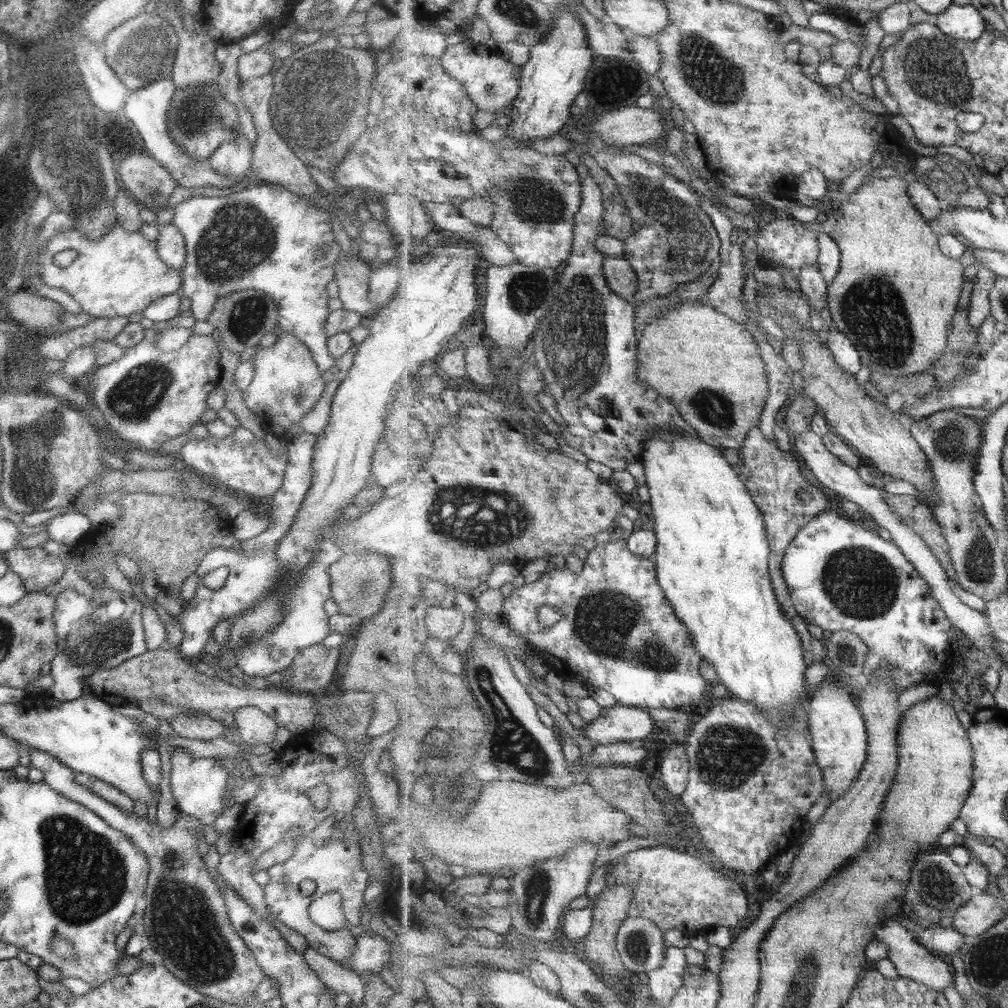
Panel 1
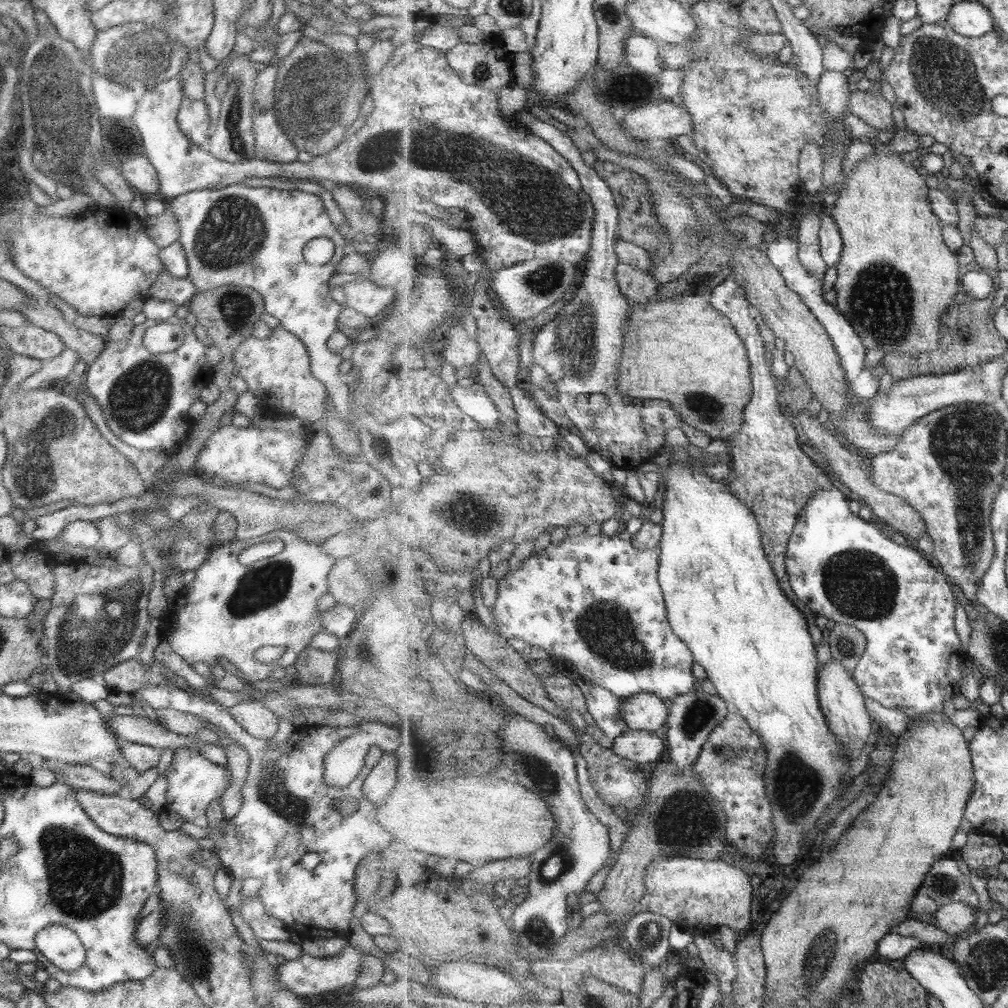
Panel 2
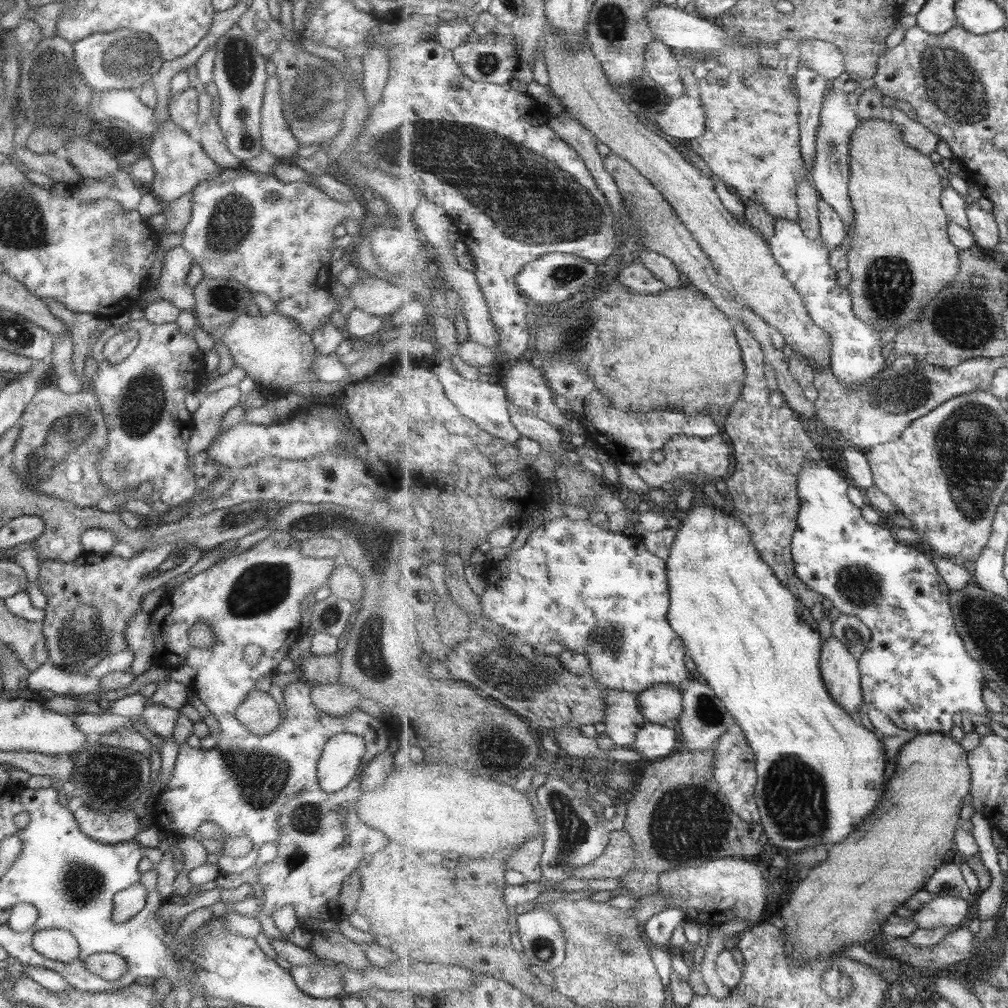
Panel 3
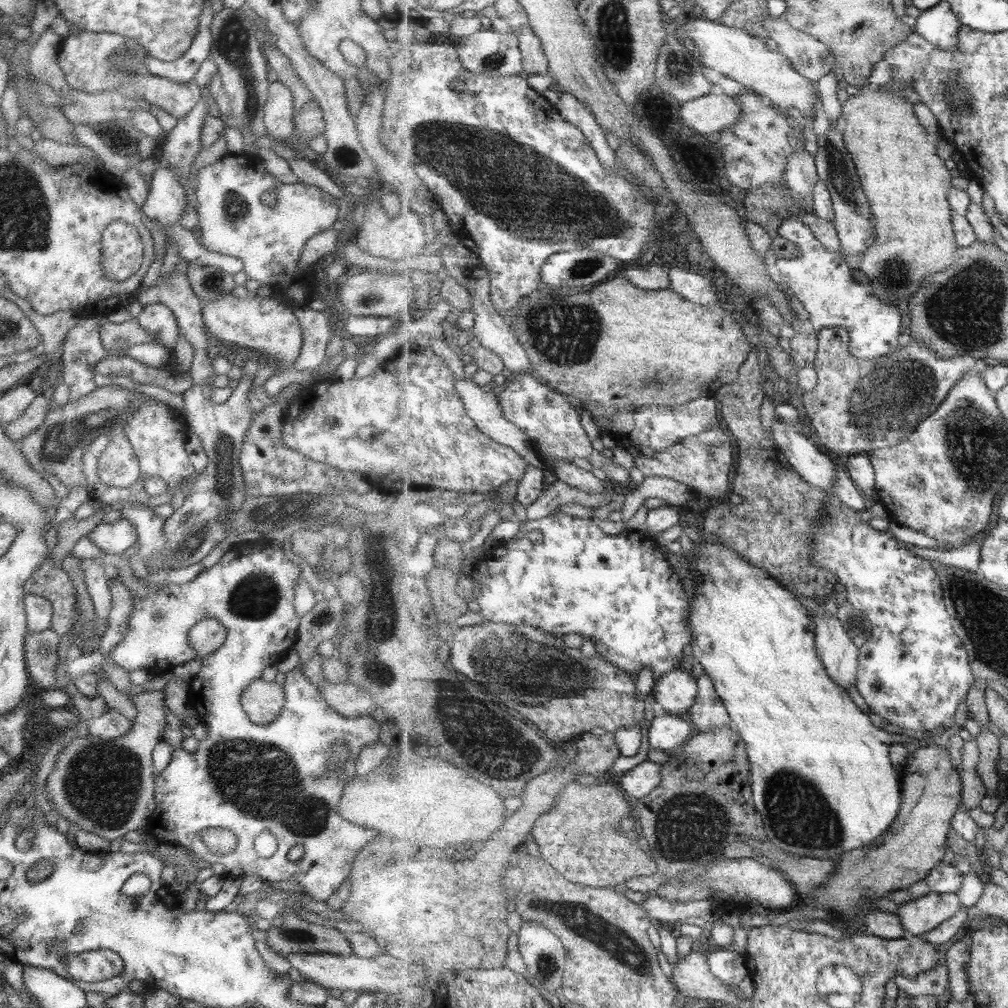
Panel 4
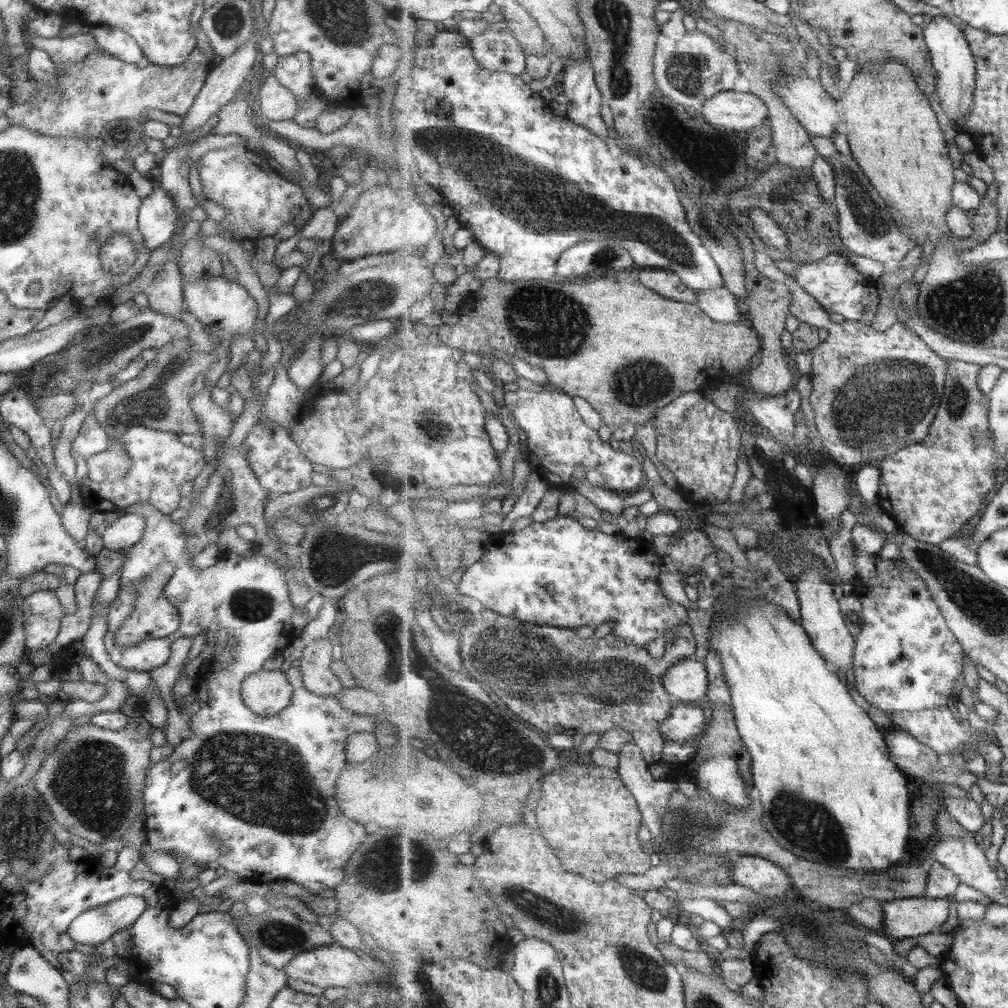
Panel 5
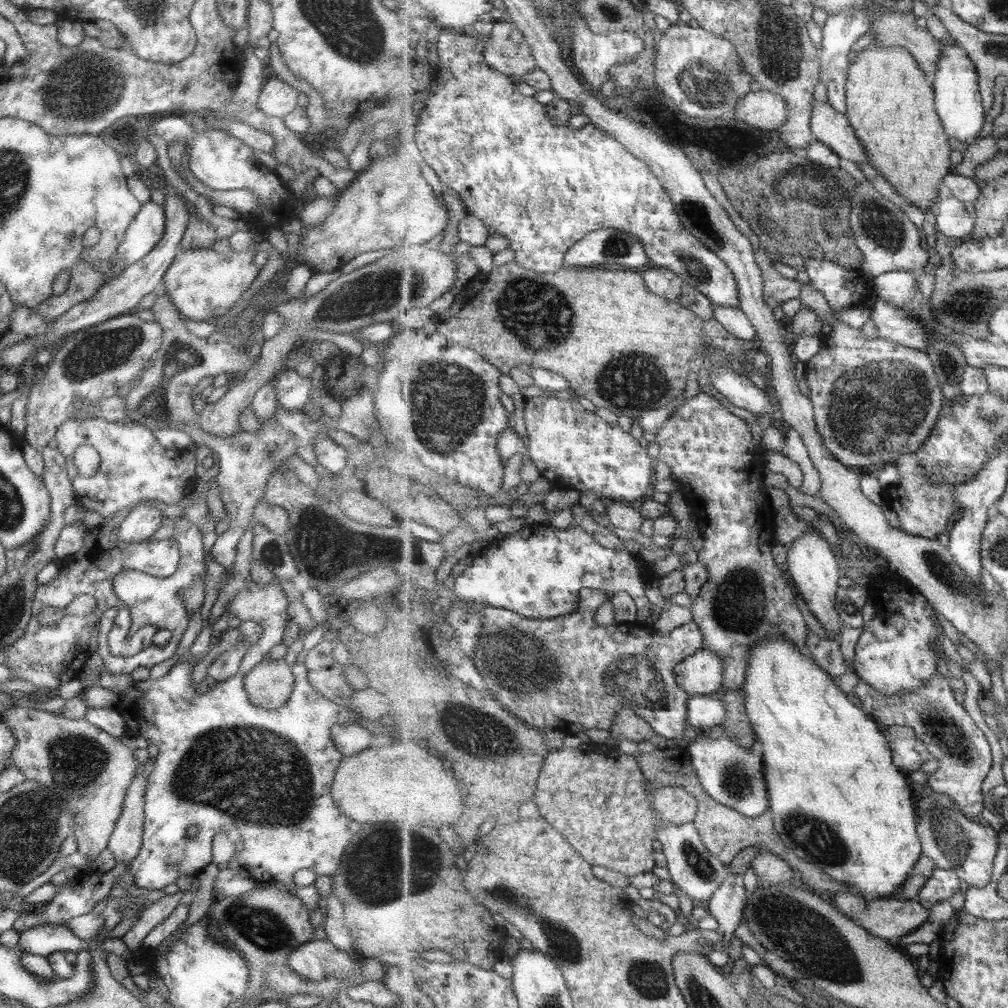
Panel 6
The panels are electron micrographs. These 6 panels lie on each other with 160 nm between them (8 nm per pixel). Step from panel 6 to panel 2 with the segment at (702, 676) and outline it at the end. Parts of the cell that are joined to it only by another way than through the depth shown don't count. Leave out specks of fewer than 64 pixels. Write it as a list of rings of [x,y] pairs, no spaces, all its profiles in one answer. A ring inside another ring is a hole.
[[[641,692],[621,705],[622,719],[630,730],[657,732],[669,718],[666,701],[654,694]]]

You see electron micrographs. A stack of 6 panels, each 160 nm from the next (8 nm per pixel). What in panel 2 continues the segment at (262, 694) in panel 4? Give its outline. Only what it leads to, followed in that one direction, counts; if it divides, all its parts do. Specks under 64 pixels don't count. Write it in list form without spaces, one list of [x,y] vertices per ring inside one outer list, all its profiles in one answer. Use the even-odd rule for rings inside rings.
[[[242,700],[225,709],[249,736],[269,741],[275,734],[278,718],[260,702]]]

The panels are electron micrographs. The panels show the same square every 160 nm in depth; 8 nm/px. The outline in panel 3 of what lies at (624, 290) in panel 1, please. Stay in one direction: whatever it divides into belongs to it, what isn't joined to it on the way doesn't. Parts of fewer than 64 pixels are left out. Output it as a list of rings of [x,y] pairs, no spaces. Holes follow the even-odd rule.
[[[635,261],[621,269],[617,281],[627,286],[627,289],[630,289],[633,293],[642,296],[657,296],[668,290],[668,286],[662,280],[659,280],[654,272],[649,270],[641,261]]]

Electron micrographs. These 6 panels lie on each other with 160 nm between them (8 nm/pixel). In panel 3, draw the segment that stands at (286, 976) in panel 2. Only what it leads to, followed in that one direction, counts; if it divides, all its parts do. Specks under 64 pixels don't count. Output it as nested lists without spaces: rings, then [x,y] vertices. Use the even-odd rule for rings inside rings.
[[[327,964],[293,966],[288,972],[297,989],[307,996],[334,999],[342,995],[341,972]]]

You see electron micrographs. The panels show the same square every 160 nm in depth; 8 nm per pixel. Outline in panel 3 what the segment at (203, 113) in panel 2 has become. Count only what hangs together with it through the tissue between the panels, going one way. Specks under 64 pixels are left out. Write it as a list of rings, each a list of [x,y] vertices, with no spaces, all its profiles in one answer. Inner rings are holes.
[[[188,87],[175,96],[168,97],[168,120],[188,134],[197,131],[197,99],[198,90]]]

